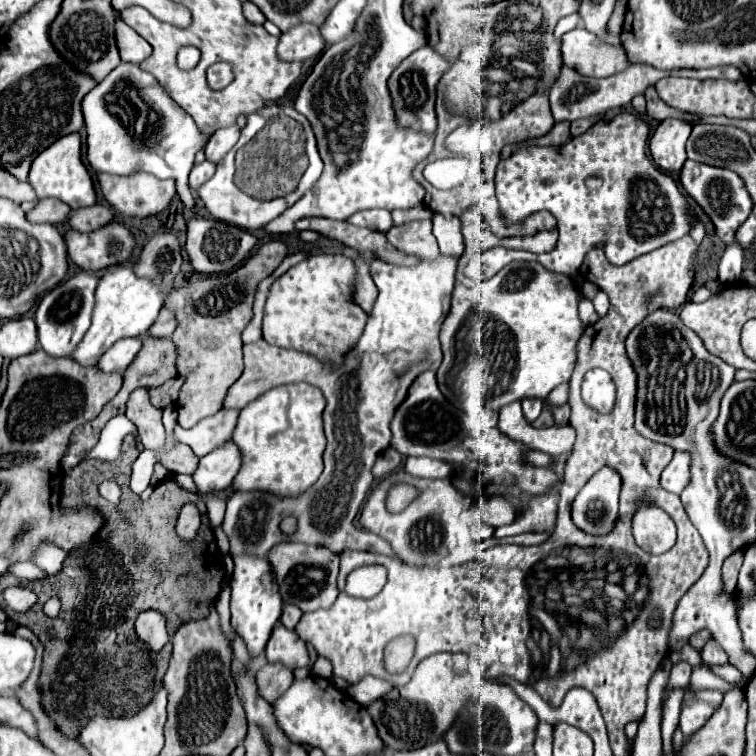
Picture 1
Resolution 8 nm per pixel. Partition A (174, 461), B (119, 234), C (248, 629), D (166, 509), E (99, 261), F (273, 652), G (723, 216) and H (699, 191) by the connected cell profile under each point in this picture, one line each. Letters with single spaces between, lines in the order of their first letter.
A
B E
C
D
F
G H

